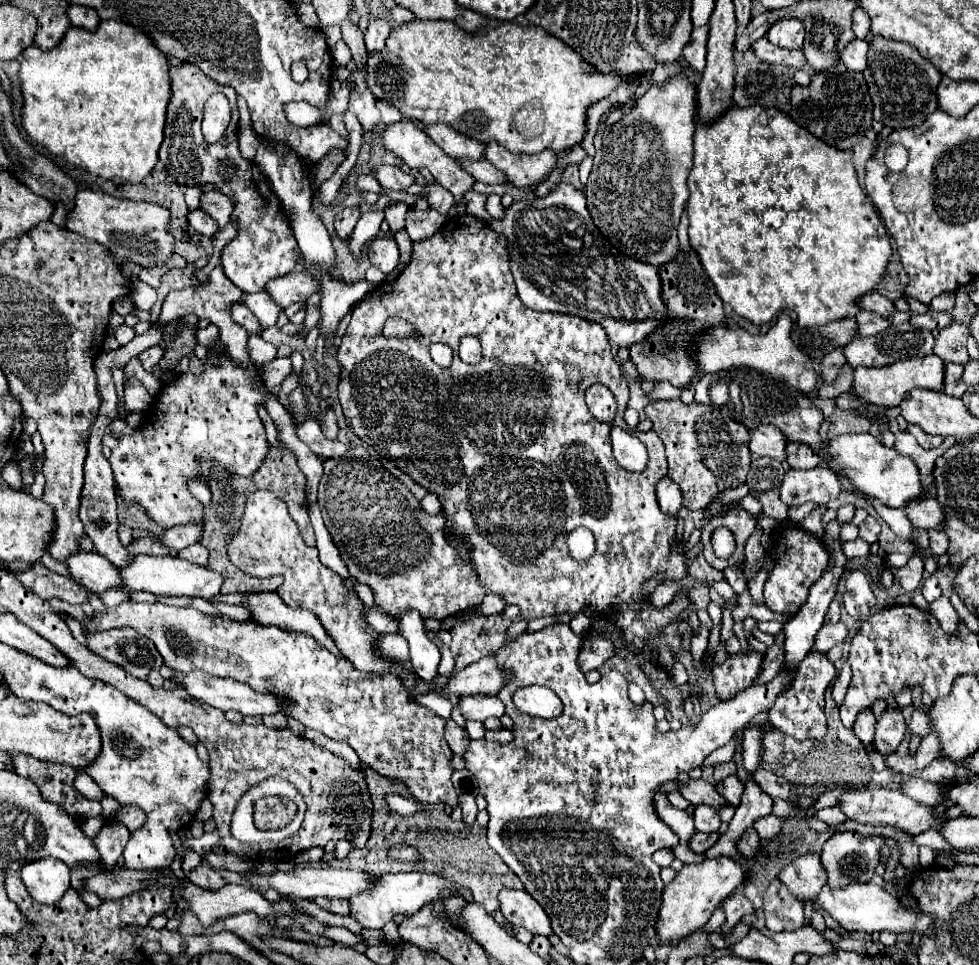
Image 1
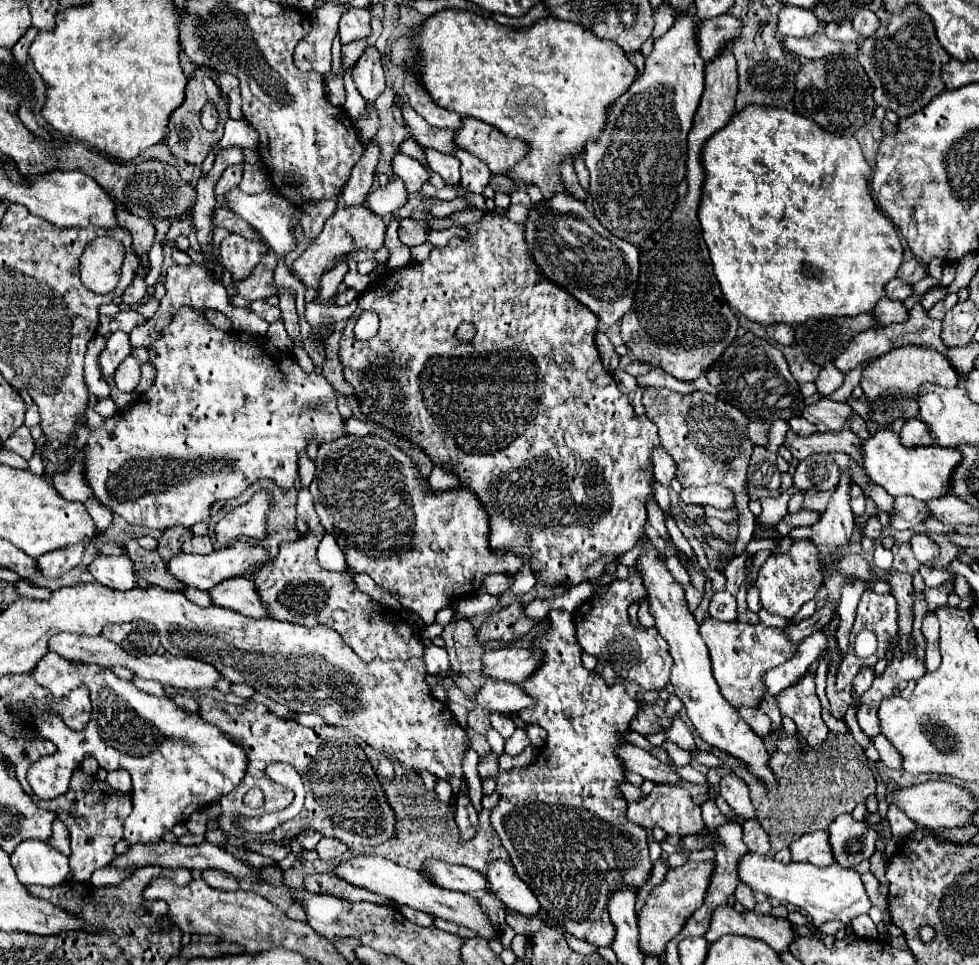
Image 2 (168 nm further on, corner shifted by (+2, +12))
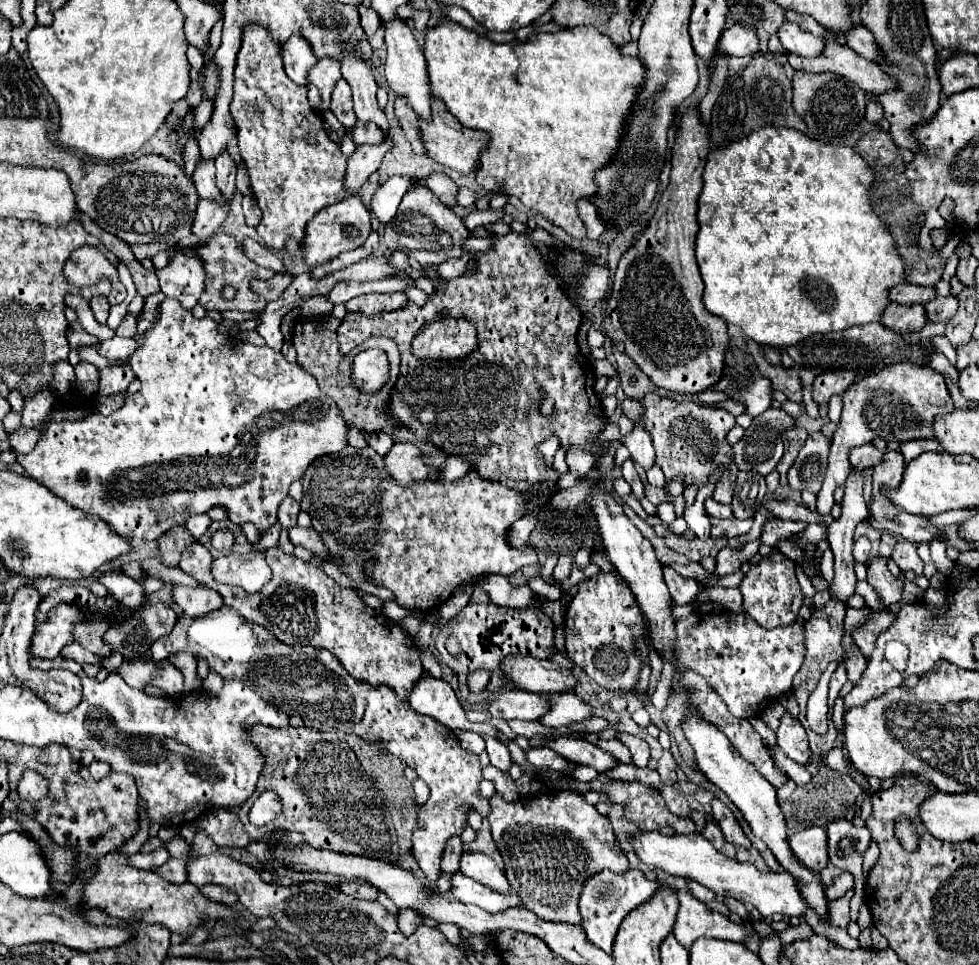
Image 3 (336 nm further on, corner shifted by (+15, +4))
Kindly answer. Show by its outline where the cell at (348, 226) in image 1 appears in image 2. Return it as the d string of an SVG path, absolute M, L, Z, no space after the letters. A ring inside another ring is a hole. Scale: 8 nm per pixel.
M376 141L368 145L368 150L362 154L358 164L352 168L352 174L342 190L340 204L350 206L362 206L366 200L366 194L370 192L370 186L374 182L375 170L380 158L380 151Z

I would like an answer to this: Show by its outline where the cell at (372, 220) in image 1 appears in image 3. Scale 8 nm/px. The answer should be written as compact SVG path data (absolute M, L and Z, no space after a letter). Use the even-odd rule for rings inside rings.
M391 176L385 184L381 184L381 188L371 200L371 212L377 216L377 220L381 224L389 222L395 216L403 196L409 192L409 188L413 188L419 182L421 180L413 176Z

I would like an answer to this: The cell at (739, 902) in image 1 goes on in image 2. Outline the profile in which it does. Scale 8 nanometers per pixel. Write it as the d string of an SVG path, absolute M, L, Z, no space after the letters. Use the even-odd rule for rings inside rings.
M738 884L736 892L734 892L734 898L736 898L744 908L748 908L748 910L752 910L754 904L756 904L754 892L750 892L750 888L746 888L746 884Z

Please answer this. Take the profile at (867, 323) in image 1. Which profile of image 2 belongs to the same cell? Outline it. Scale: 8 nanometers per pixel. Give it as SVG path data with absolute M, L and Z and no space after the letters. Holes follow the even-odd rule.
M882 298L874 308L874 318L878 318L880 326L886 326L886 324L892 324L892 322L906 320L908 318L908 310L904 308L904 304L900 300Z

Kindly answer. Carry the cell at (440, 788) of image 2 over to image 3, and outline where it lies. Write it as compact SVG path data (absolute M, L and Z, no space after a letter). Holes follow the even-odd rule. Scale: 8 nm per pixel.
M417 778L417 780L413 782L413 792L415 792L415 800L417 800L419 806L427 802L427 798L429 798L429 786L427 786L421 778Z

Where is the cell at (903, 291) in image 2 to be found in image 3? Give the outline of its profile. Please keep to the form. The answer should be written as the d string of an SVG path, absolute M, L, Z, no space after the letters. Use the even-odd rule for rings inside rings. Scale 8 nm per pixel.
M899 284L891 290L891 300L897 304L927 304L937 296L933 286L915 286L915 284Z

